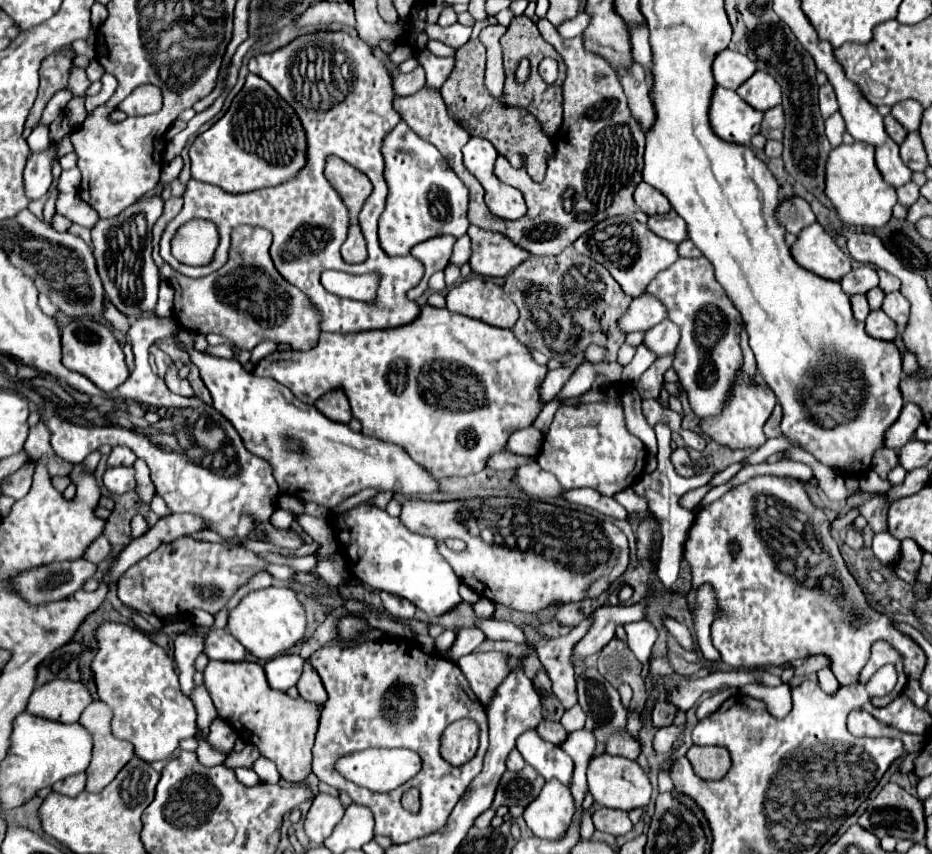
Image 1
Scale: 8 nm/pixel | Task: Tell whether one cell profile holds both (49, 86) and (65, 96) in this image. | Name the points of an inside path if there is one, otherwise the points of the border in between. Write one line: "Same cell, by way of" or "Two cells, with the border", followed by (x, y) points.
Two cells, with the border (38, 125), (38, 122), (41, 120), (43, 111), (45, 110), (47, 103), (57, 92), (66, 89)

